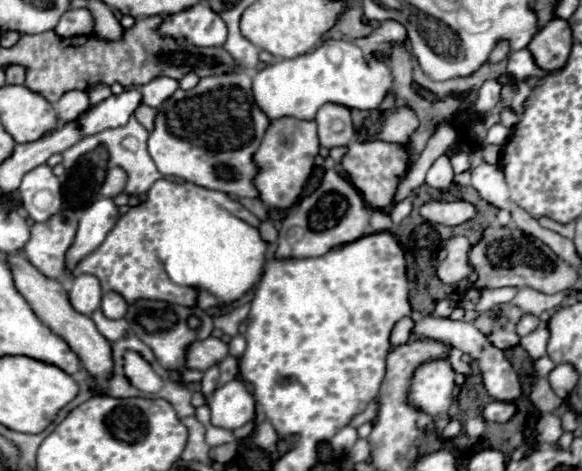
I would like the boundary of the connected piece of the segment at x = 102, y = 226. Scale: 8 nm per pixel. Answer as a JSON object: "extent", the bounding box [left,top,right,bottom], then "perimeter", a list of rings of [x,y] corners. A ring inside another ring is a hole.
{"extent":[65,198,117,274],"perimeter":[[[99,198],[95,200],[81,216],[79,228],[75,234],[73,244],[67,250],[65,256],[65,272],[71,274],[73,268],[93,250],[97,250],[105,236],[111,232],[111,228],[117,222],[117,206],[111,198]]]}

